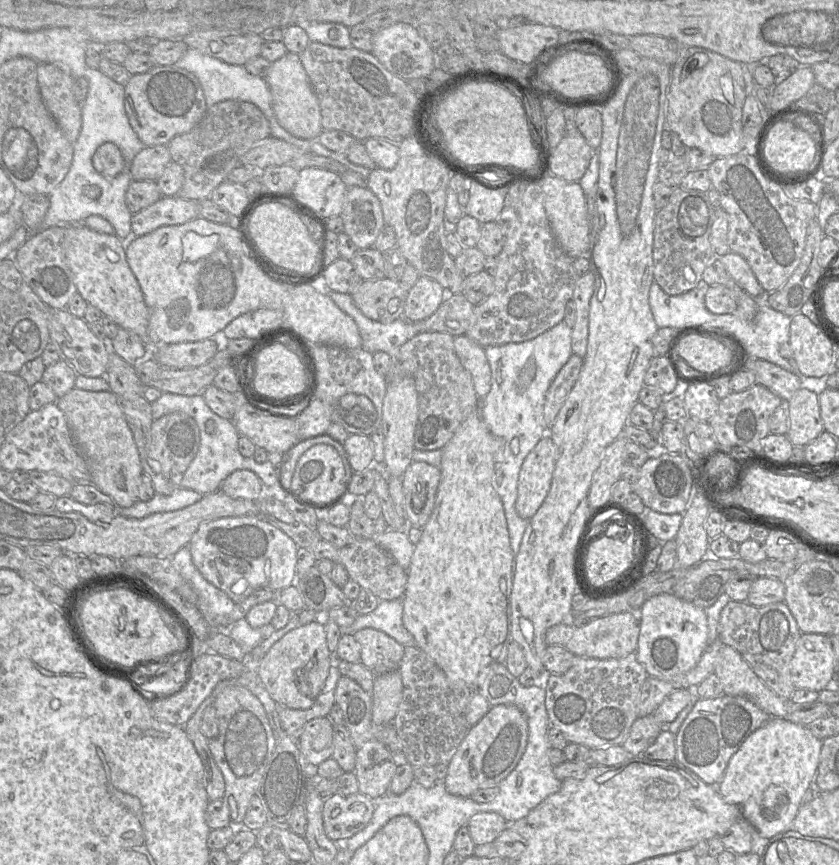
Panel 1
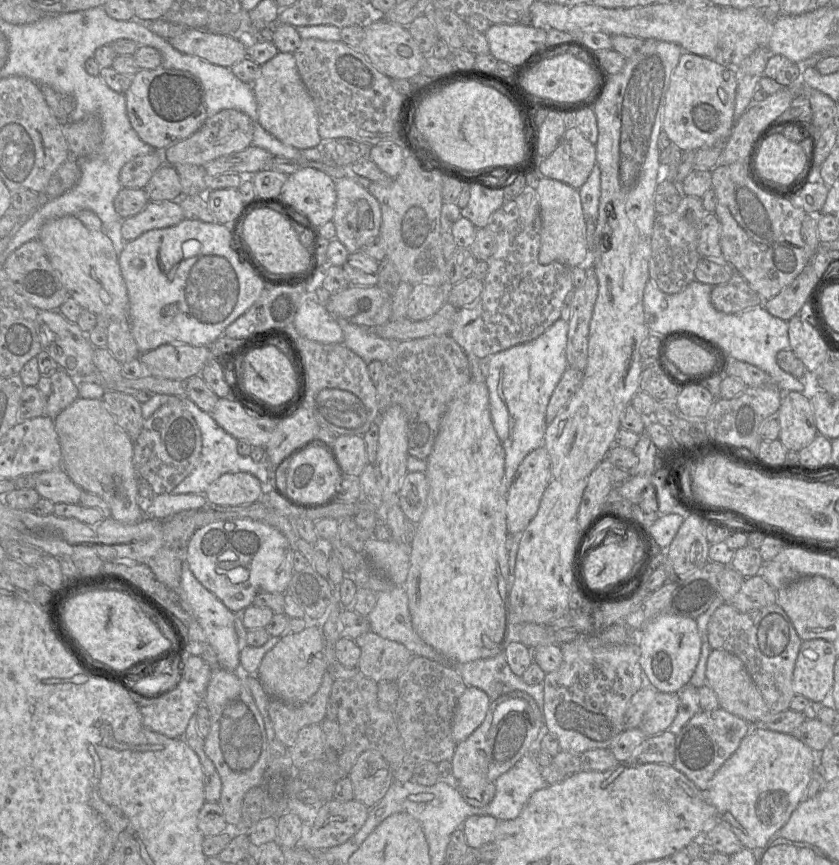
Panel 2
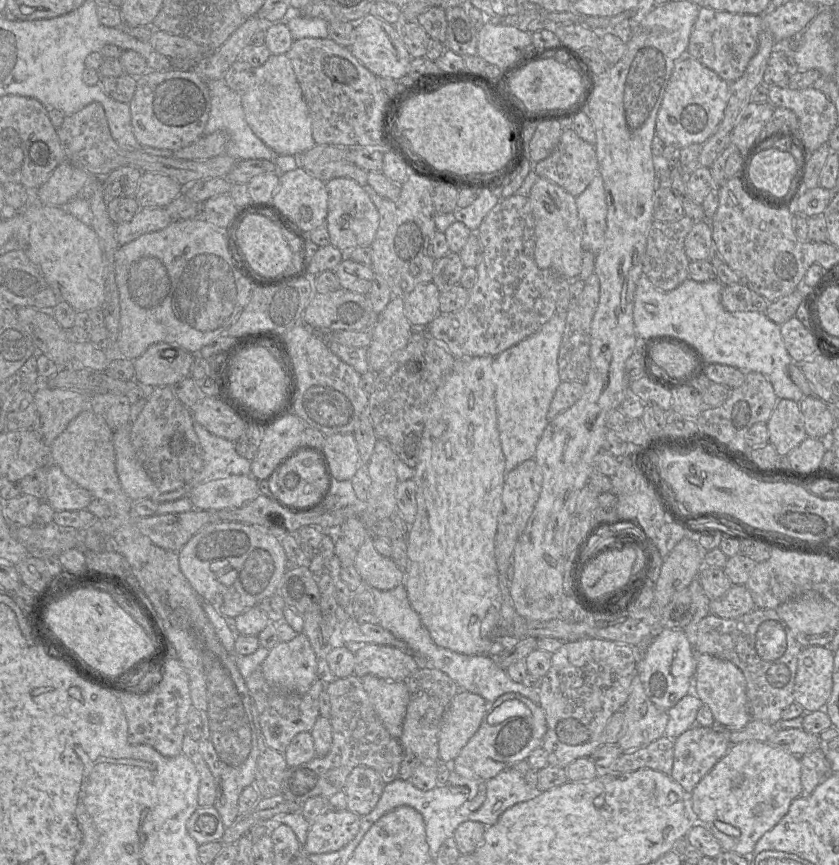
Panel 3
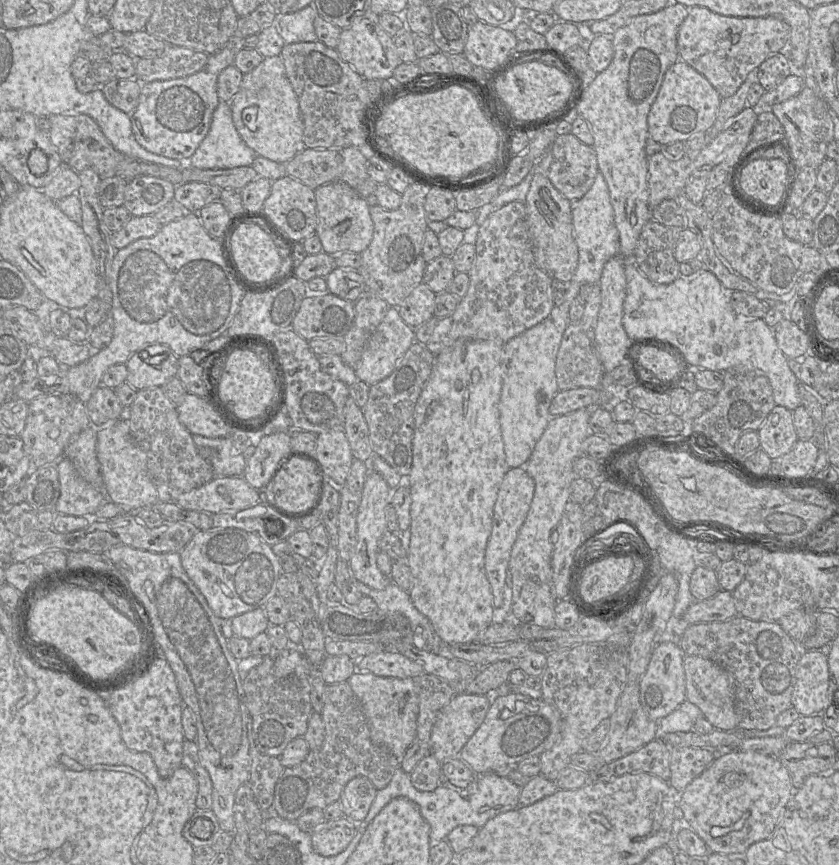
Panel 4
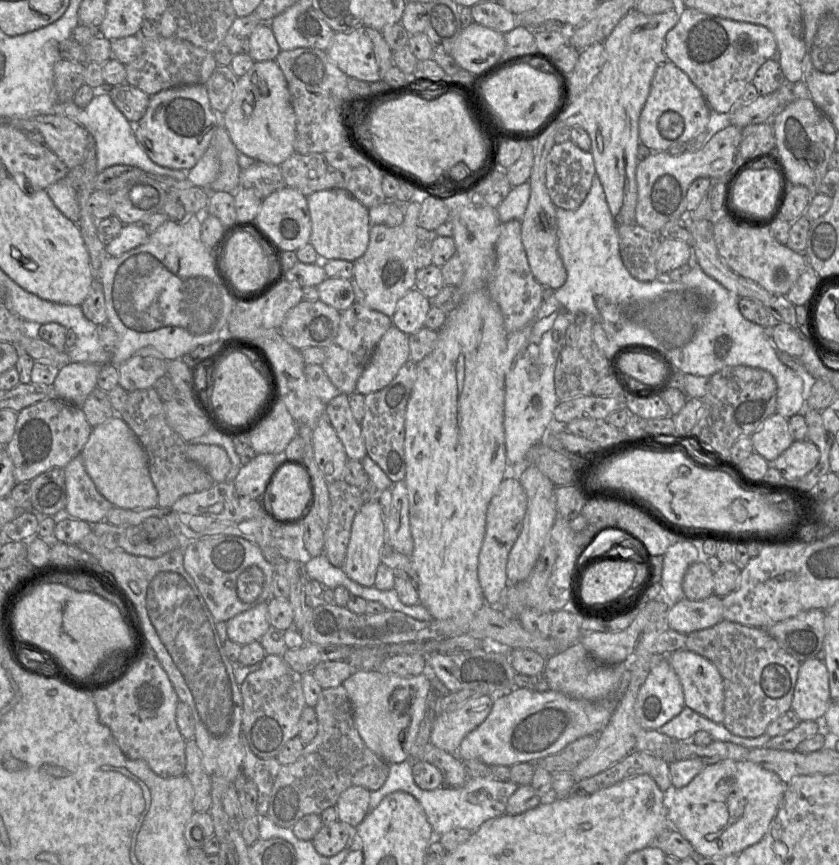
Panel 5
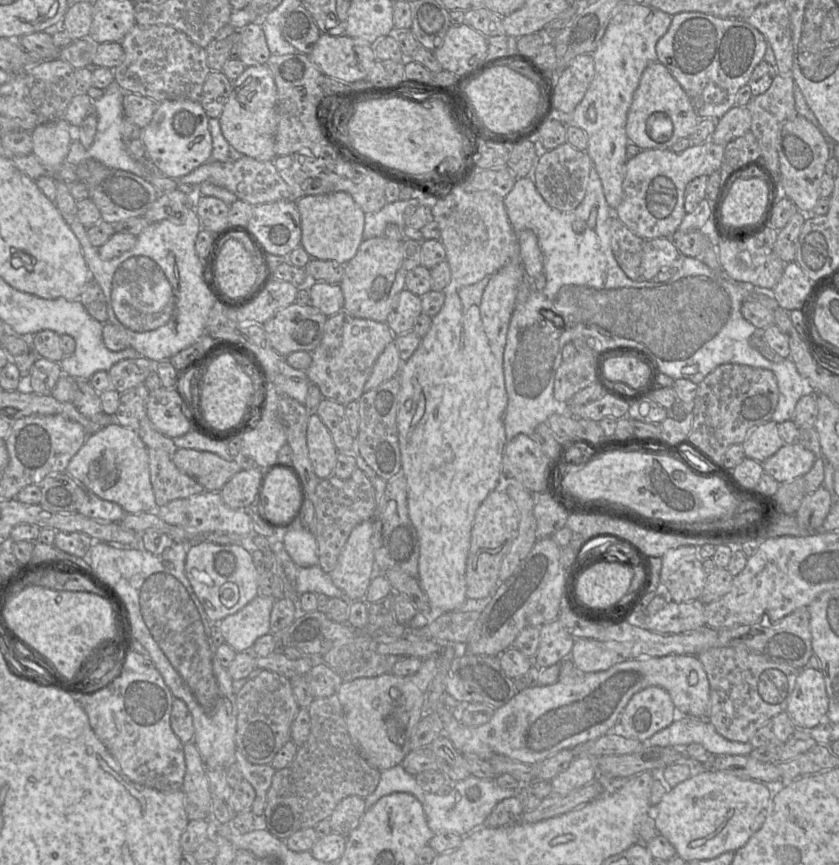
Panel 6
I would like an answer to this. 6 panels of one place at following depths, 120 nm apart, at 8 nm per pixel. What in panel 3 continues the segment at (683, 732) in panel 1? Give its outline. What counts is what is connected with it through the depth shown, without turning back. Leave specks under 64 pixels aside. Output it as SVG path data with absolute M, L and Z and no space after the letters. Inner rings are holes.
M694 725L674 740L670 776L690 794L730 747L726 729Z

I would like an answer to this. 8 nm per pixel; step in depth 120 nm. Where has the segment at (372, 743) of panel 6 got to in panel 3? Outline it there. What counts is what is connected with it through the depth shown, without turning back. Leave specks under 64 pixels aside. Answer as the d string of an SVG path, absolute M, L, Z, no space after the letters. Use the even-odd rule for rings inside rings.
M373 675L362 676L360 680L384 727L399 740L409 703L406 681L384 680Z

